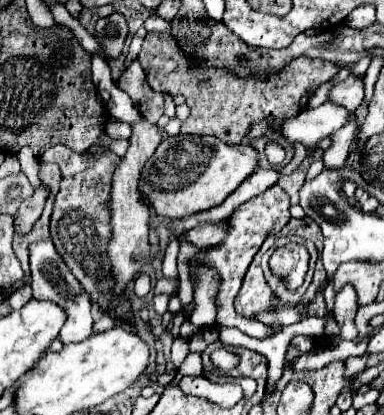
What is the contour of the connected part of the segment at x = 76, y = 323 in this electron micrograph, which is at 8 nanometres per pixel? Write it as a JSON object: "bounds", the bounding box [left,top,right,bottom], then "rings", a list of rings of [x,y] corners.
{"bounds":[29,240,93,344],"rings":[[[39,240],[39,242],[29,244],[29,264],[31,264],[31,290],[33,290],[33,298],[57,302],[57,306],[61,306],[67,312],[65,326],[61,328],[61,334],[59,334],[61,342],[63,344],[73,344],[73,342],[87,340],[93,334],[93,330],[91,330],[91,326],[93,326],[91,300],[83,292],[81,284],[77,282],[77,278],[73,276],[73,272],[65,264],[65,260],[57,254],[53,242],[51,240]]]}

